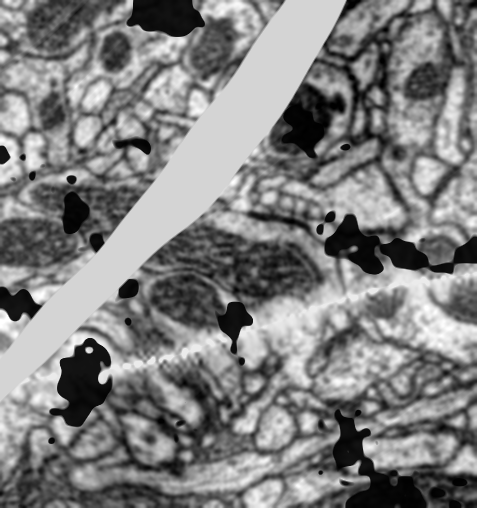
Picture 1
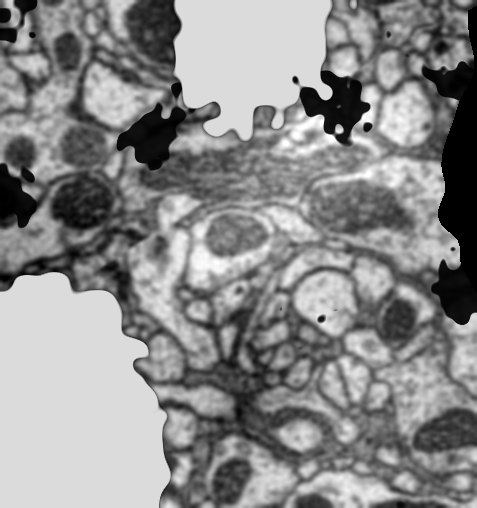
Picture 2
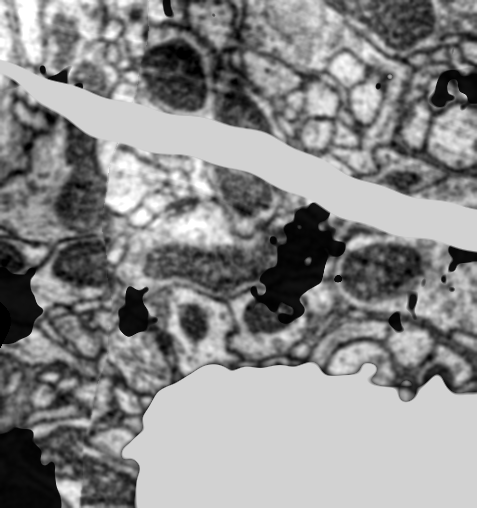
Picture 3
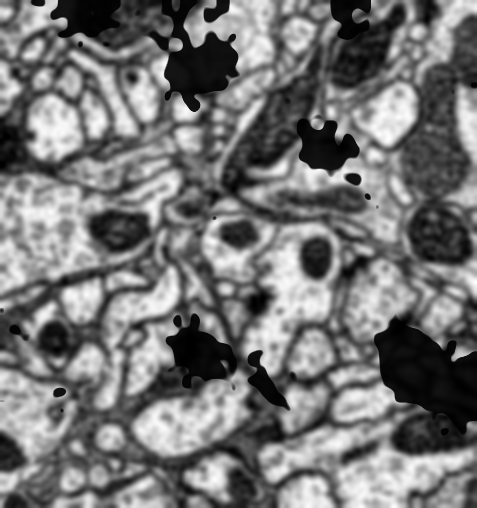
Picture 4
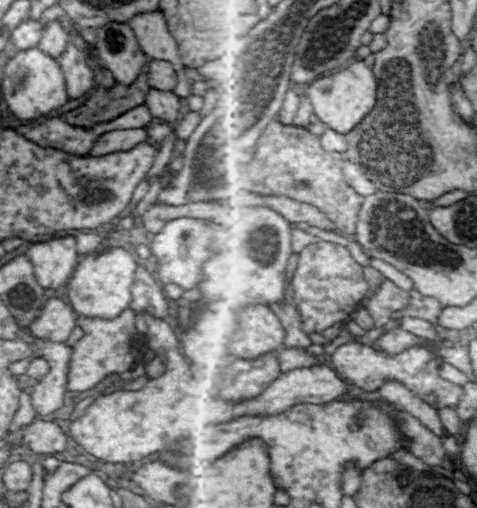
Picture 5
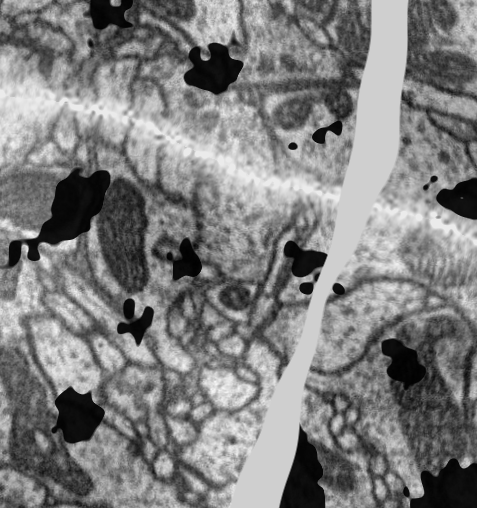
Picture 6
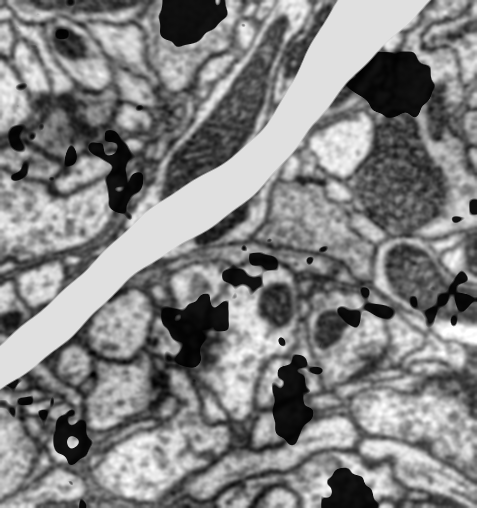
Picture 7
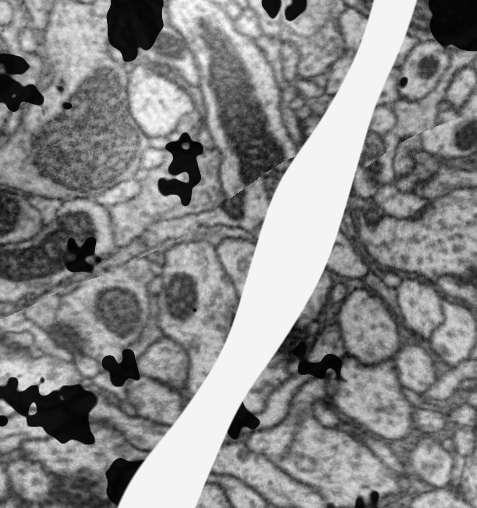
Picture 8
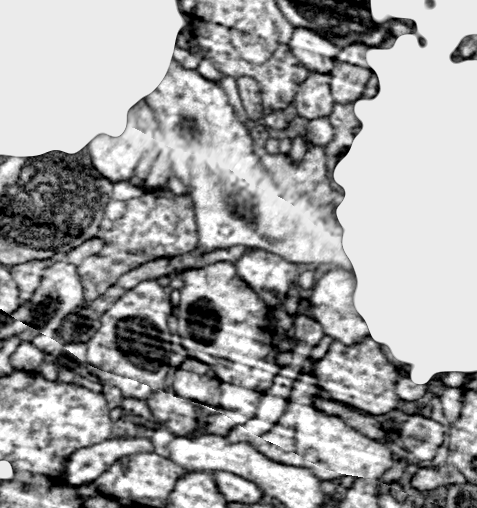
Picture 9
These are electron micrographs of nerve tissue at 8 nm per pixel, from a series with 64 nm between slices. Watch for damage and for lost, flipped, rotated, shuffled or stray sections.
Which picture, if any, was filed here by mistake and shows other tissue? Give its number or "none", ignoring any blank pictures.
6

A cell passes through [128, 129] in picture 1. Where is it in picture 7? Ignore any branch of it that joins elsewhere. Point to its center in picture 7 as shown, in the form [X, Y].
[135, 91]

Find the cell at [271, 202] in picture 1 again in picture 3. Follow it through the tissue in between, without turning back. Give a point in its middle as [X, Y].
[177, 179]

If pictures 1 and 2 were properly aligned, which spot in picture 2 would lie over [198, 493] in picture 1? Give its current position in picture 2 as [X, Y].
[252, 420]

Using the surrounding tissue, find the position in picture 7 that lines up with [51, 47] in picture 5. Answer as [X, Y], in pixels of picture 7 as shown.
[3, 54]

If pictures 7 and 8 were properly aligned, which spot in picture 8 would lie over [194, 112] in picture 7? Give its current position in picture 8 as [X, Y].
[281, 98]

